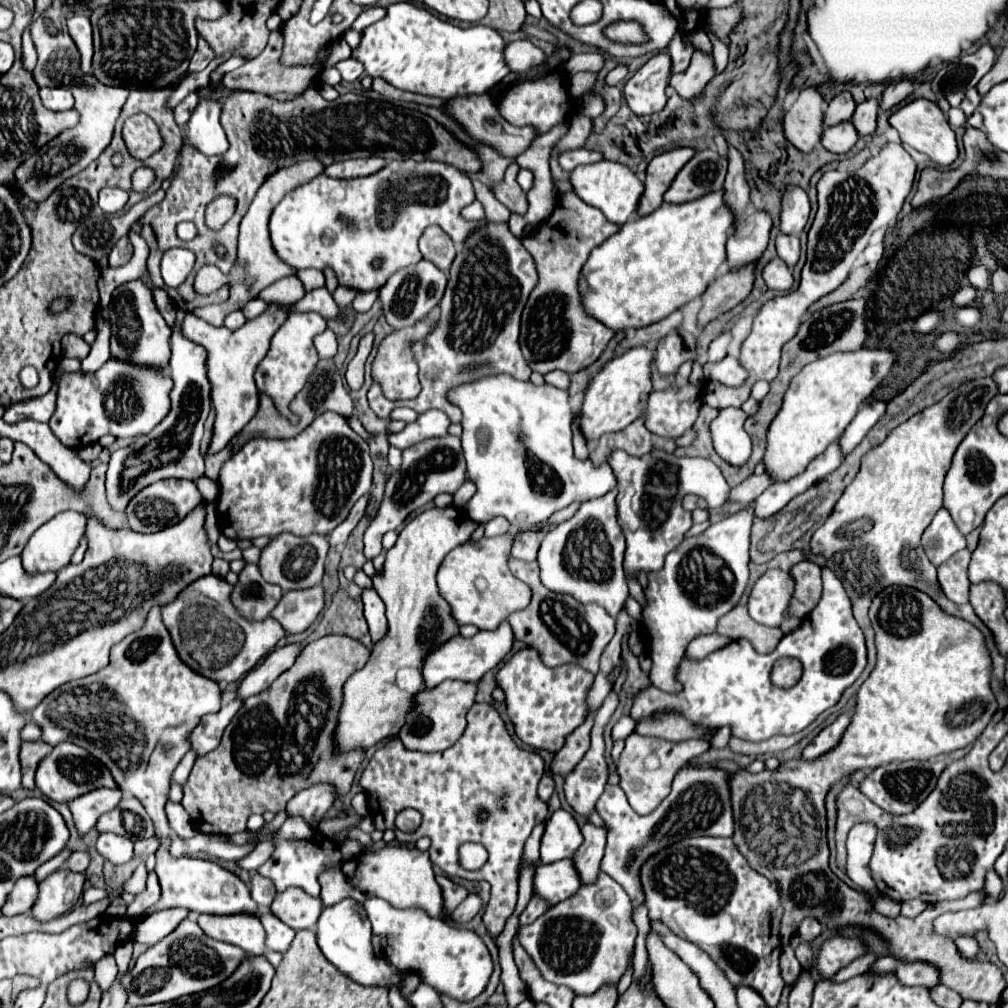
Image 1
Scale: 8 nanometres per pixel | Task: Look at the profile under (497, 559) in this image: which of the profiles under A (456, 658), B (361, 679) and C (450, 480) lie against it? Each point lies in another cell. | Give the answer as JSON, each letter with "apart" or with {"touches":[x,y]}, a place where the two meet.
{"A":{"touches":[493,629]},"B":{"touches":[438,587]},"C":"apart"}

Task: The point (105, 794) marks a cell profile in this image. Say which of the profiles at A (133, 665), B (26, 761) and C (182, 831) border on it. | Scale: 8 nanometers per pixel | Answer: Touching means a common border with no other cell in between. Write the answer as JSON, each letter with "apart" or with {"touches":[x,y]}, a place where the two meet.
{"A":{"touches":[120,790]},"B":"apart","C":"apart"}

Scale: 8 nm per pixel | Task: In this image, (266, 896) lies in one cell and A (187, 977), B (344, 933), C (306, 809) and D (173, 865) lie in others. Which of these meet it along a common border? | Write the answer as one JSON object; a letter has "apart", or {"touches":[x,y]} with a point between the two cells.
{"A":"apart","B":"apart","C":"apart","D":{"touches":[253,900]}}

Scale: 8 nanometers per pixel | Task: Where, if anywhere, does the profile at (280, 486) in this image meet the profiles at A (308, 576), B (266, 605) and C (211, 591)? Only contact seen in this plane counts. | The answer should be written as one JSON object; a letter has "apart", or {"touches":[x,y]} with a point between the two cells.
{"A":{"touches":[300,535]},"B":"apart","C":"apart"}

